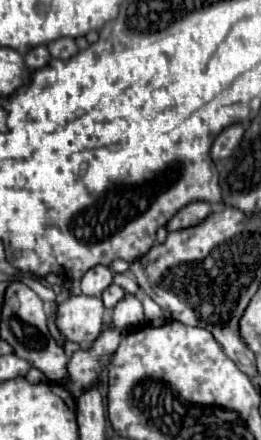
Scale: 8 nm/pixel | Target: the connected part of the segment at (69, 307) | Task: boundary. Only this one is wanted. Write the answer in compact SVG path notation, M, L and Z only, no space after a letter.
M70 296L58 304L56 326L60 334L80 346L90 346L102 332L106 308L96 296Z

